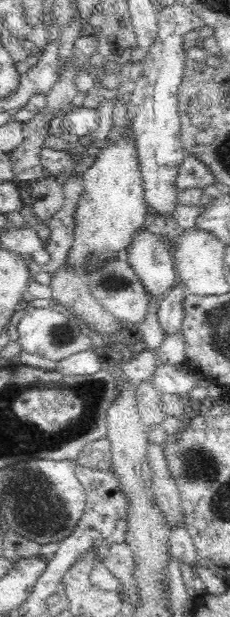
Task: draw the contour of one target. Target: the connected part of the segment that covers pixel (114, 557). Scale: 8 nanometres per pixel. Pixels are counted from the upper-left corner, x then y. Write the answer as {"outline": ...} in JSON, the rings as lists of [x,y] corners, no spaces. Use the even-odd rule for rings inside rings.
{"outline":[[[115,542],[108,545],[104,564],[107,569],[123,582],[125,589],[129,590],[137,586],[137,580],[134,578],[134,559],[132,551],[126,542]]]}

